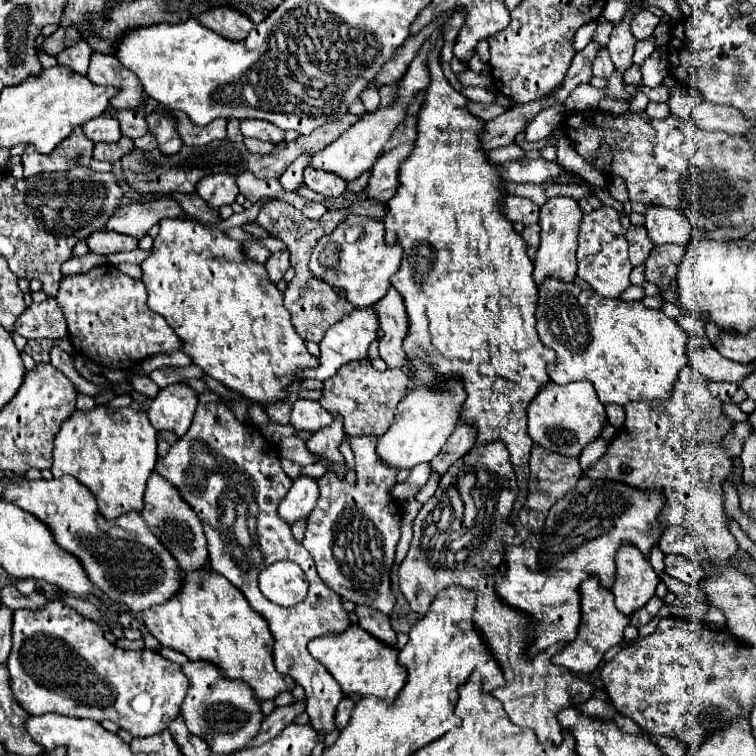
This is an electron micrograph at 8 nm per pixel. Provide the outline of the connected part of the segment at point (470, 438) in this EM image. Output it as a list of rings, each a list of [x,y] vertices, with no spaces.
[[[467,423],[457,425],[453,435],[443,445],[441,453],[431,461],[431,469],[443,475],[457,459],[461,459],[475,445],[475,441],[477,441],[475,425],[467,425]]]

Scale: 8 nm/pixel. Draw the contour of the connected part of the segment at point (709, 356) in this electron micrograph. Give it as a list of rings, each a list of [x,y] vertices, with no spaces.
[[[689,335],[687,353],[689,353],[691,367],[703,373],[709,381],[741,383],[745,377],[749,377],[755,371],[753,365],[743,365],[743,363],[721,357],[721,353],[705,337]]]

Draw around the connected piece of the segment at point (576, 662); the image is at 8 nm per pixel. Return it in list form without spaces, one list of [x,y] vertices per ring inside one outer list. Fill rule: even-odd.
[[[587,577],[581,587],[581,623],[579,623],[579,631],[577,637],[573,641],[569,641],[555,657],[553,663],[555,665],[563,665],[567,669],[571,669],[573,673],[591,673],[599,661],[603,659],[605,651],[613,645],[617,645],[623,639],[623,629],[629,625],[629,617],[625,617],[617,607],[615,607],[615,597],[611,593],[611,589],[603,589],[603,585],[599,585],[601,581],[595,577]]]

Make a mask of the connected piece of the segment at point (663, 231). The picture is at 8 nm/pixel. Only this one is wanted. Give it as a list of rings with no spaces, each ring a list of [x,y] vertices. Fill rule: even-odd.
[[[647,205],[645,227],[655,245],[663,245],[663,243],[687,245],[693,231],[689,219],[683,213],[661,205]]]

